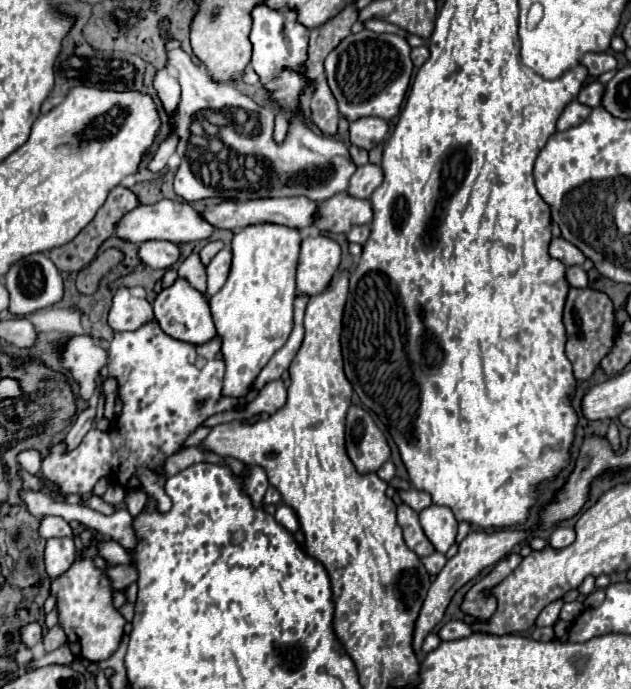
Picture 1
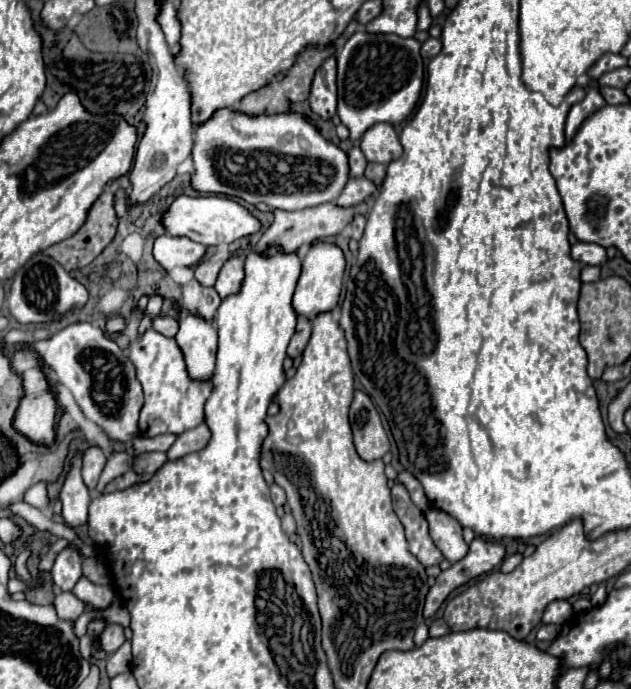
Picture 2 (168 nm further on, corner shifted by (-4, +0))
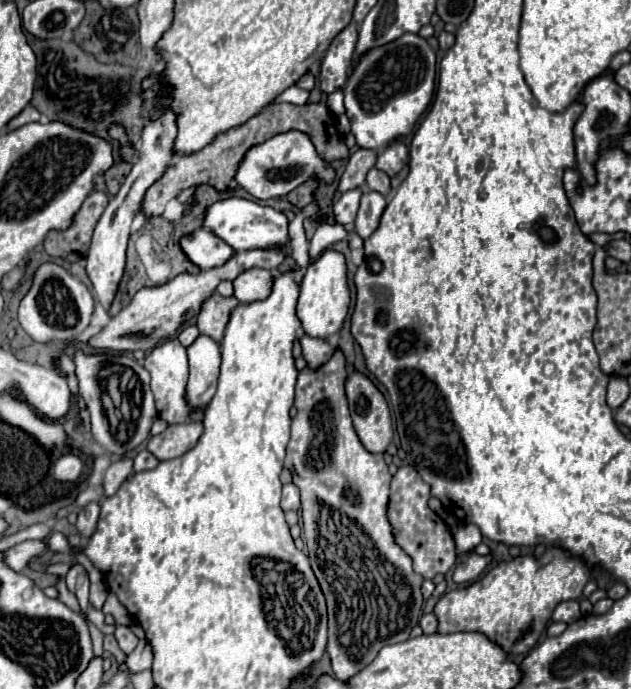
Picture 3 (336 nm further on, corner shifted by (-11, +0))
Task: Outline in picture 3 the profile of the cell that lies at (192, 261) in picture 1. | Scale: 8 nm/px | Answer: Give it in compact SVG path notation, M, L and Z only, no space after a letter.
M213 294L205 304L203 304L203 310L199 312L197 316L197 328L201 334L213 338L215 342L221 344L223 340L223 332L225 332L225 326L229 322L229 316L231 316L231 310L239 306L239 300L235 296L231 298L225 298L221 294Z

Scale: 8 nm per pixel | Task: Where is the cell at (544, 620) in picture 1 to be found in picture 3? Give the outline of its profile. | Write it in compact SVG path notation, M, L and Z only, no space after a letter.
M567 600L567 602L561 602L555 612L553 612L553 620L555 622L575 622L581 618L581 612L579 612L579 602L577 600Z

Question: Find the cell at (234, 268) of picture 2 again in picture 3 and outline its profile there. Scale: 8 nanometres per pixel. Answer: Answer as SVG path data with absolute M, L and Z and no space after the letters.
M251 268L251 270L245 270L243 274L239 274L239 278L235 278L233 286L235 286L235 296L243 304L265 300L271 294L273 274L269 270Z

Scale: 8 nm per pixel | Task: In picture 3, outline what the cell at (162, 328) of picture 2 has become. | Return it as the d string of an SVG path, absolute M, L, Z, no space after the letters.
M187 326L177 338L179 338L179 342L187 348L187 346L191 346L191 344L199 338L199 330L197 330L197 326Z

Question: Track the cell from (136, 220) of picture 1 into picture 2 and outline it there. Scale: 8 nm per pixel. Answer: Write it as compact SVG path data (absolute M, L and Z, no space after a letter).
M178 196L162 216L162 226L170 236L186 236L204 246L216 246L220 242L234 242L242 236L250 236L260 230L260 222L238 202L222 196Z

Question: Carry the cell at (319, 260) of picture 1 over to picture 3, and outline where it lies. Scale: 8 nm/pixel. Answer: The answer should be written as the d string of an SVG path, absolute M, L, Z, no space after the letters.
M325 250L315 262L309 264L301 280L297 316L307 336L329 338L337 334L349 312L349 286L347 286L347 266L341 252Z

